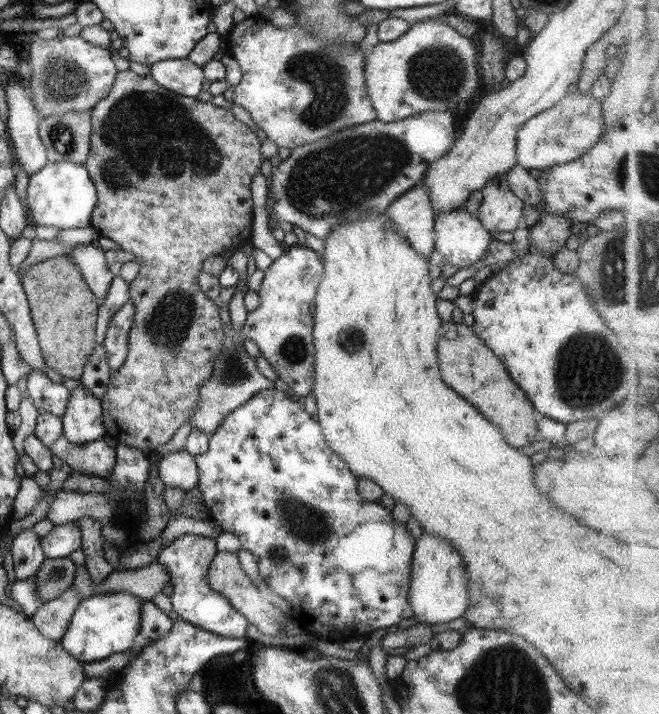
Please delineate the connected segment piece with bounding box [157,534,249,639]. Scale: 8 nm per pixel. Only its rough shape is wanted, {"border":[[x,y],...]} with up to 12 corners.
{"border":[[185,534],[161,549],[173,611],[224,638],[246,618],[212,590],[215,539]]}

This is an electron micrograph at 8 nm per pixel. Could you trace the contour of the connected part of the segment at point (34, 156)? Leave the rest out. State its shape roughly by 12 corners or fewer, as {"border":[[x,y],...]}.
{"border":[[22,80],[4,89],[6,134],[18,165],[32,176],[49,164],[42,116]]}

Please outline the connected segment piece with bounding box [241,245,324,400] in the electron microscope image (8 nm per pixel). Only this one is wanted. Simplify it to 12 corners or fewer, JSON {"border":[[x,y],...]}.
{"border":[[323,258],[273,260],[242,336],[303,400],[315,381],[310,306]]}

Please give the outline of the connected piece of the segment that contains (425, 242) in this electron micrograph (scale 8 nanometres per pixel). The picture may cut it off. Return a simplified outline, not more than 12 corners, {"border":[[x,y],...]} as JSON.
{"border":[[427,186],[399,196],[385,212],[401,237],[427,259],[435,214]]}

